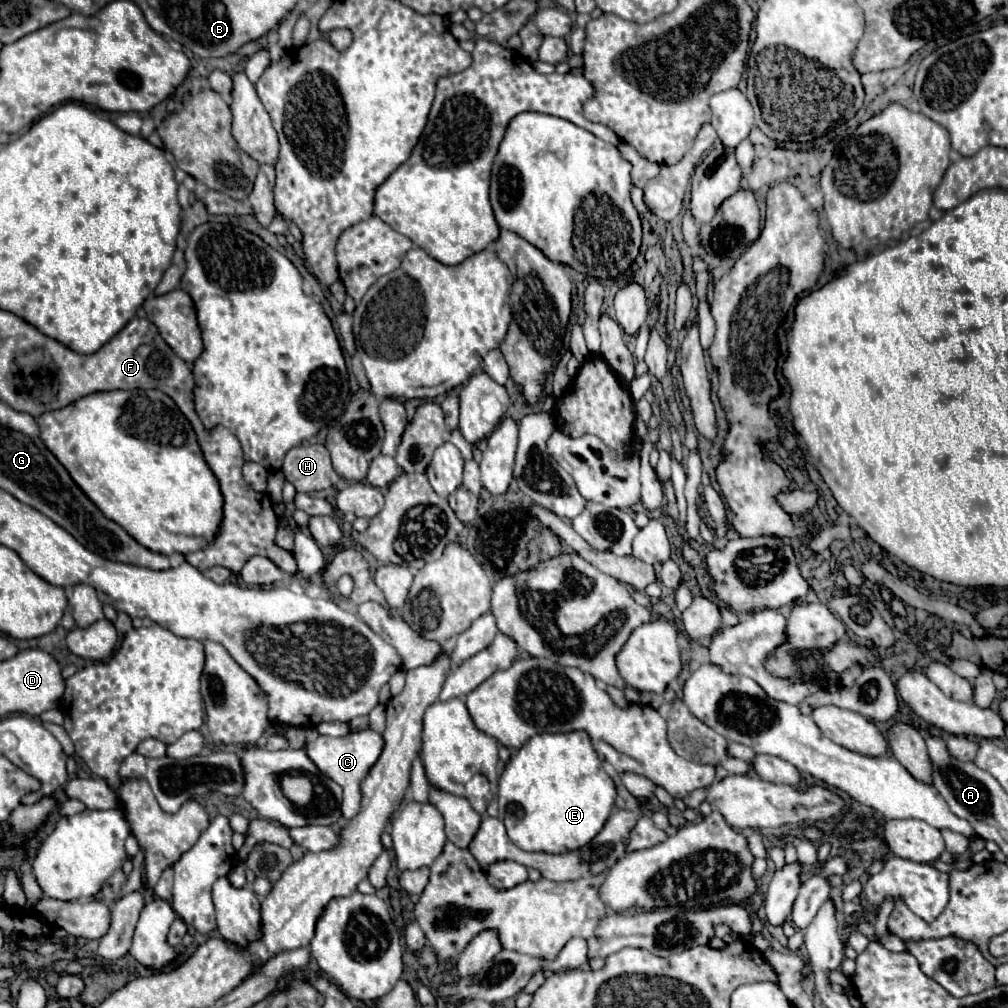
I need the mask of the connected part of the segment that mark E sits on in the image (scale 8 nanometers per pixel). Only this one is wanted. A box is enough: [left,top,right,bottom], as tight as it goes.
[498,732,616,854]

